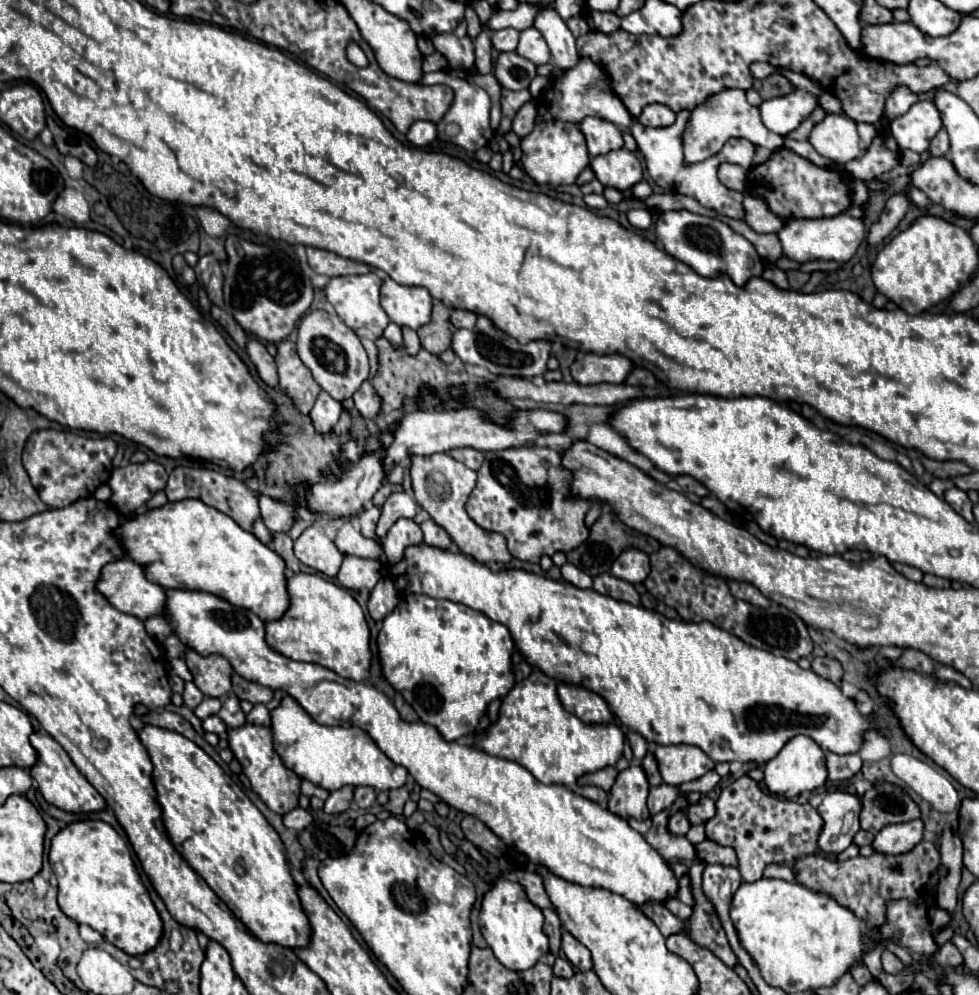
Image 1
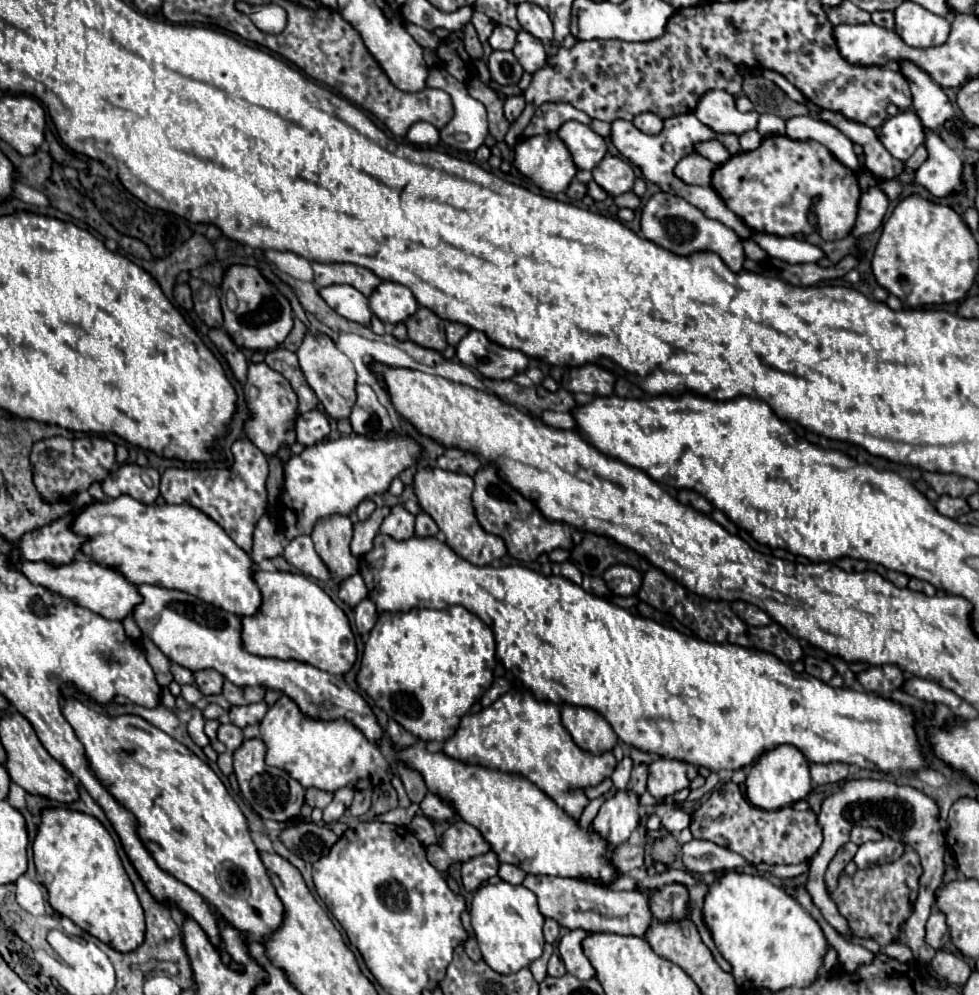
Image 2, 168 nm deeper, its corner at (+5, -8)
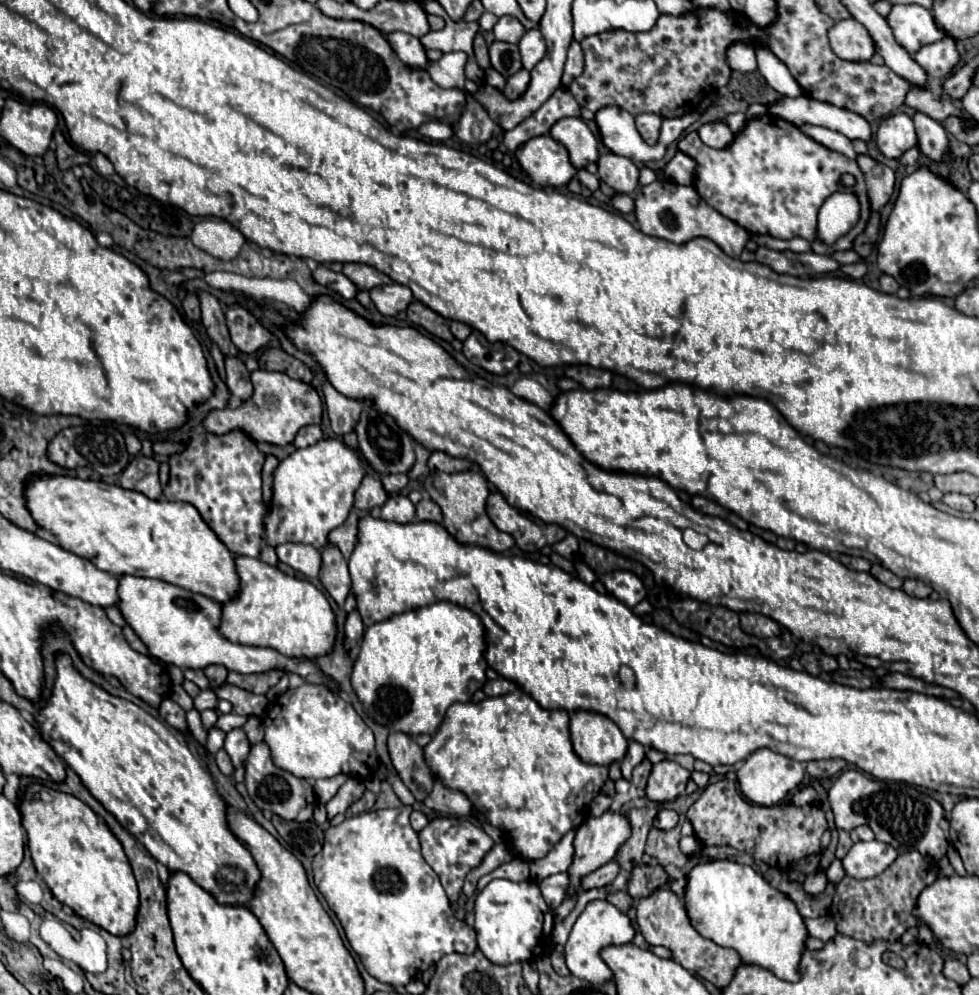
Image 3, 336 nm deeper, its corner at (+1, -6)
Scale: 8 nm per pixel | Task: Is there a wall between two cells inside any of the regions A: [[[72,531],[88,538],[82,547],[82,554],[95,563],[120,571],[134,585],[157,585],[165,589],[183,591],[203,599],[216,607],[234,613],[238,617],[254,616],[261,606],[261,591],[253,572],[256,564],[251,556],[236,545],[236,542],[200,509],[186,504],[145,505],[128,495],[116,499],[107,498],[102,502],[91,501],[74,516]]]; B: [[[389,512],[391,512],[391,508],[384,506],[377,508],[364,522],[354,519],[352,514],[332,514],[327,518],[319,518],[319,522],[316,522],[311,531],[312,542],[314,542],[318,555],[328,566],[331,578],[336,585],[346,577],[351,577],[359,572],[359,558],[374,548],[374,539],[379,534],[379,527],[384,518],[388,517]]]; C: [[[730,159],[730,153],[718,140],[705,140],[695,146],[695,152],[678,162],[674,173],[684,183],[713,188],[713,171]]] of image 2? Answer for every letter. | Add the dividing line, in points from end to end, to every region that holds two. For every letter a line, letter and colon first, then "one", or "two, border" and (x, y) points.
A: one
B: two, border (354, 519), (349, 548), (358, 558)
C: two, border (694, 152), (708, 158), (718, 166)

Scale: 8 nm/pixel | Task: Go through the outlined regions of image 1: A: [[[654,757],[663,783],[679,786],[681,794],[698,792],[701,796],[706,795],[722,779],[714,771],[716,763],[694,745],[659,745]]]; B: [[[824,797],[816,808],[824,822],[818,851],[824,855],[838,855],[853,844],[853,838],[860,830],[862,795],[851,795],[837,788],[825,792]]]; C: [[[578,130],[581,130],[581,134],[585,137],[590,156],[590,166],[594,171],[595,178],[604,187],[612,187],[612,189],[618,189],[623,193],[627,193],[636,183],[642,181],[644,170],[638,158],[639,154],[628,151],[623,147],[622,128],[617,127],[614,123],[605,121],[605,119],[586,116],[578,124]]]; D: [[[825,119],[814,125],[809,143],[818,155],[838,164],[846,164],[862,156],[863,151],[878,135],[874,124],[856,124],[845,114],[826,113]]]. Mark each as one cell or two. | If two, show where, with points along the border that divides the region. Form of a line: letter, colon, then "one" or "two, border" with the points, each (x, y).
A: two, border (713, 770), (707, 770), (701, 776), (683, 782), (679, 786)
B: one
C: two, border (623, 148), (609, 150), (590, 158)
D: two, border (857, 124), (859, 147), (863, 150)

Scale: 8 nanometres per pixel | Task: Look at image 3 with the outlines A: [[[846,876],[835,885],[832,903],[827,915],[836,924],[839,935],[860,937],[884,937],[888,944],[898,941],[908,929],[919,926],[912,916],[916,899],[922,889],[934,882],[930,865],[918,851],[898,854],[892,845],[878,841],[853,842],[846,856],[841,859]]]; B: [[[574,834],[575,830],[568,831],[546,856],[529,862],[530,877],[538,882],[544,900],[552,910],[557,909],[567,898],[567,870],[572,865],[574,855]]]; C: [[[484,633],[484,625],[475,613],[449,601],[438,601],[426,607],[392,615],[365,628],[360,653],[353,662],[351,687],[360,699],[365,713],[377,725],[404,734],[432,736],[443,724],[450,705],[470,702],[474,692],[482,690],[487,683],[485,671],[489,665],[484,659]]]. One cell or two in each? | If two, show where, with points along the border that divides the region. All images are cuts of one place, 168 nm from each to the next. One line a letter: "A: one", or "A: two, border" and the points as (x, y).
A: two, border (898, 854), (885, 869), (874, 876), (863, 879), (846, 876)
B: two, border (566, 872), (549, 874), (538, 882)
C: one

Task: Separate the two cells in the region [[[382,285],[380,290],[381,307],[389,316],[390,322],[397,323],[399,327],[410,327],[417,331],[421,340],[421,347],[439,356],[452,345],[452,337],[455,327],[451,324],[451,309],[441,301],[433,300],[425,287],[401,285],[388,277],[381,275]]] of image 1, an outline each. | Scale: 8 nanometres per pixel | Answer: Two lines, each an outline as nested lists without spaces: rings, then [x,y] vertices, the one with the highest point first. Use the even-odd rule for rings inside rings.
[[[387,274],[381,278],[381,307],[390,322],[414,330],[429,323],[434,300],[425,287],[401,285]]]
[[[434,300],[430,321],[416,329],[421,347],[439,356],[452,345],[455,327],[450,321],[451,309]]]

